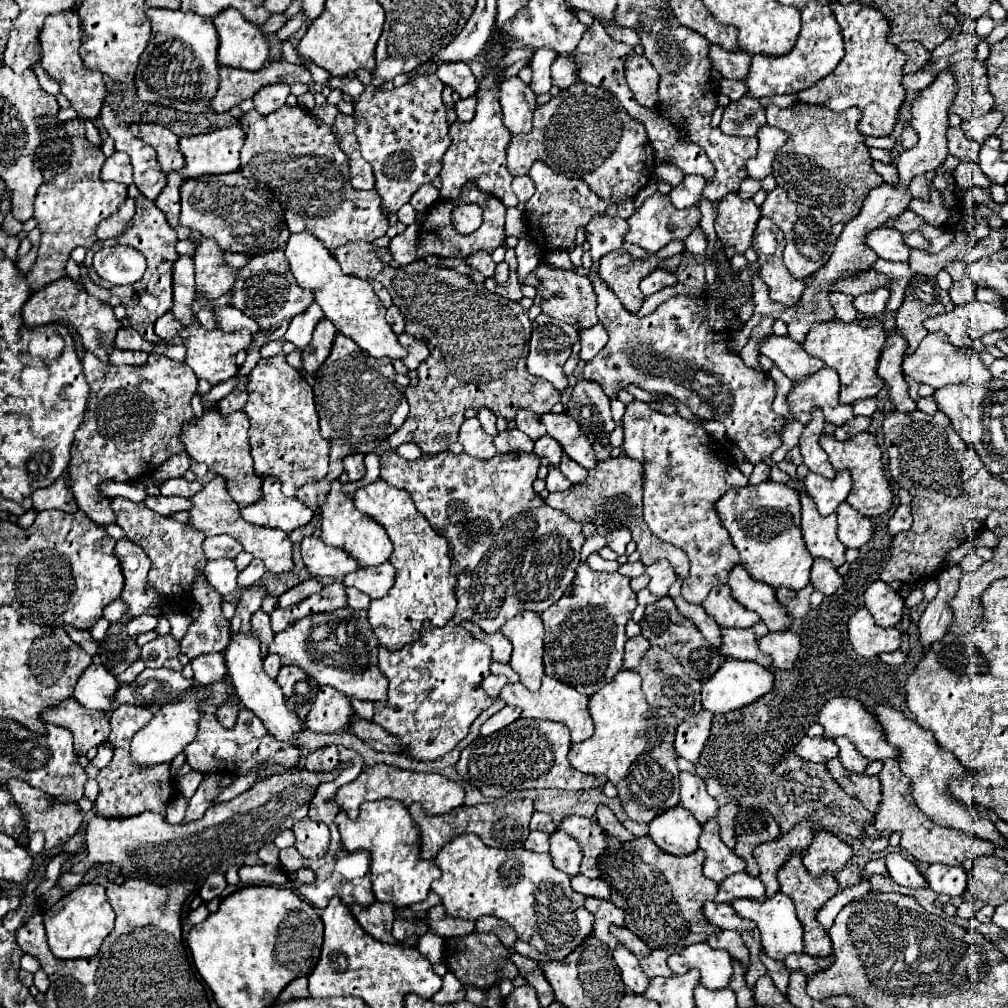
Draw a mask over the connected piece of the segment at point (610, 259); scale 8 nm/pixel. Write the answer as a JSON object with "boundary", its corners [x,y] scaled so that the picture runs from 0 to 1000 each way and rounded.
{"boundary":[[[667,239],[647,253],[647,257],[643,255],[629,257],[619,247],[613,247],[595,257],[595,275],[609,289],[609,293],[617,299],[617,303],[625,311],[631,311],[639,301],[639,293],[633,287],[635,279],[653,265],[655,258],[677,251],[677,249],[679,249],[677,239]]]}

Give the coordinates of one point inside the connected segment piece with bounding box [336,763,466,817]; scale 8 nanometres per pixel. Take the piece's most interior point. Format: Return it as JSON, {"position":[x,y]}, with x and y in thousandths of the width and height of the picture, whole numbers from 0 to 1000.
{"position":[435,788]}

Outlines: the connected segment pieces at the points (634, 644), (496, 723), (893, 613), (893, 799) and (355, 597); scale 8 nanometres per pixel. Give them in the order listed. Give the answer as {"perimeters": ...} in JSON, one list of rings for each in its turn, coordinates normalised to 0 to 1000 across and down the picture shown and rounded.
{"perimeters":[[[[637,630],[623,634],[621,646],[619,646],[619,664],[631,664],[633,658],[635,658],[635,654],[643,646],[643,642],[645,642],[645,638]]],[[[502,699],[500,703],[496,703],[494,707],[490,707],[490,709],[478,719],[476,727],[478,727],[478,729],[488,729],[488,727],[496,725],[498,721],[510,717],[510,715],[516,711],[516,707],[518,707],[516,701],[506,701],[506,699]]],[[[867,576],[859,584],[857,598],[873,622],[889,622],[895,614],[897,596],[877,576]]],[[[879,753],[877,755],[877,763],[871,769],[873,777],[875,777],[875,797],[873,797],[873,805],[867,809],[869,813],[869,822],[871,824],[893,824],[895,826],[895,834],[893,840],[899,842],[909,854],[915,856],[938,856],[938,858],[954,858],[958,852],[968,852],[968,850],[976,850],[976,848],[984,848],[986,846],[986,838],[980,834],[974,834],[966,828],[956,828],[954,824],[948,822],[940,822],[940,820],[933,820],[927,818],[921,809],[917,809],[905,791],[905,775],[901,775],[901,771],[893,765],[891,755],[889,753]]],[[[345,584],[345,600],[347,600],[347,602],[365,604],[367,596],[369,596],[369,594],[367,594],[365,590],[361,590],[359,586],[355,586],[355,584]]]]}

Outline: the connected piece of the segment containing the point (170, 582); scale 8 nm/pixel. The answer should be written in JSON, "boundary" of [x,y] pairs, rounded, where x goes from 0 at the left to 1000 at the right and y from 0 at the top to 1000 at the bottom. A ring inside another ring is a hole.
{"boundary":[[[113,493],[111,505],[115,507],[117,521],[125,527],[127,535],[137,543],[141,543],[151,557],[151,564],[147,568],[149,582],[153,582],[161,592],[167,592],[167,596],[171,598],[183,598],[188,592],[190,580],[194,576],[194,564],[202,563],[204,559],[200,547],[200,537],[204,531],[200,531],[192,523],[187,523],[169,513],[153,509],[145,501],[131,499],[121,493]]]}

